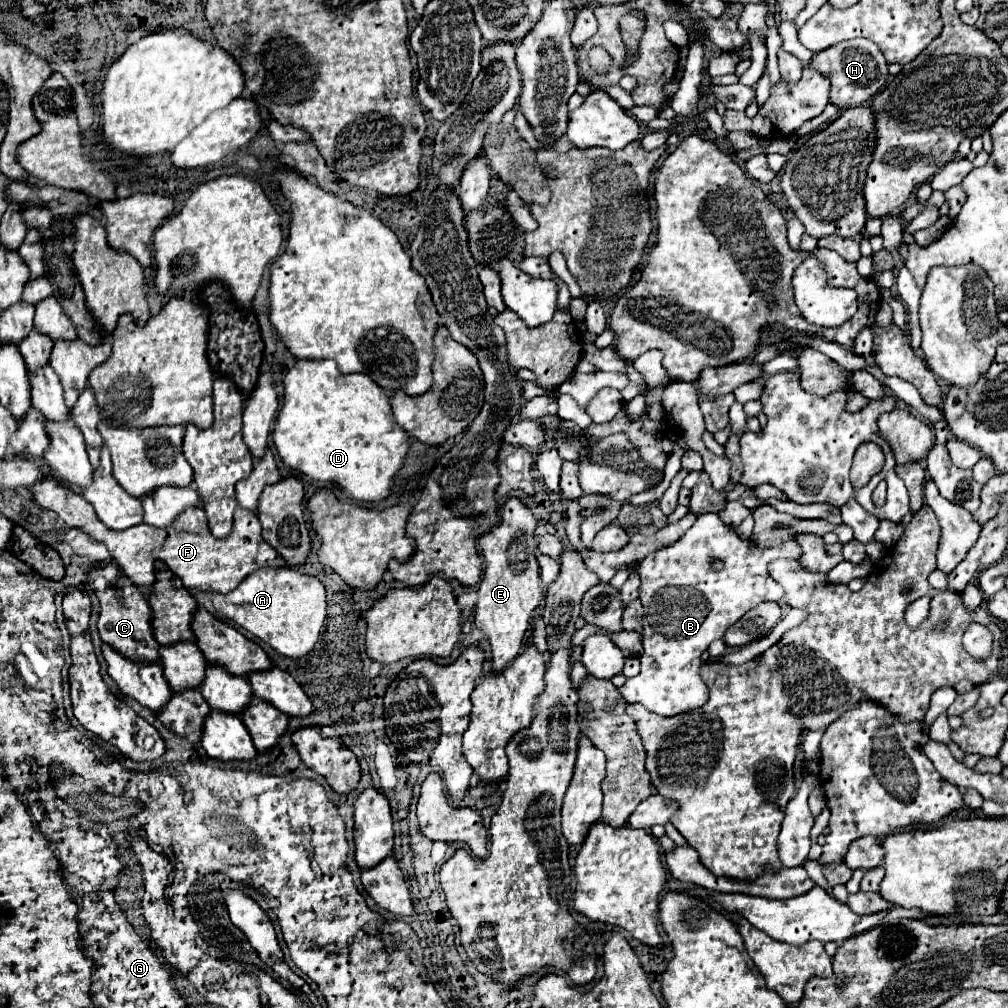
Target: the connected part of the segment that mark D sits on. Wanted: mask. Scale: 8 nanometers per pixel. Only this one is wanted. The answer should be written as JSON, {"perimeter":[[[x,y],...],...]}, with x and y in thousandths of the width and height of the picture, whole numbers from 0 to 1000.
{"perimeter":[[[292,357],[292,363],[284,365],[282,367],[282,395],[280,395],[280,405],[274,413],[274,423],[272,423],[272,442],[276,446],[276,452],[280,454],[280,458],[298,468],[298,470],[304,470],[306,474],[312,474],[312,476],[319,476],[319,478],[333,478],[341,488],[343,492],[351,494],[351,496],[361,496],[361,498],[375,498],[379,494],[383,494],[387,490],[387,484],[389,484],[389,474],[393,470],[393,466],[399,462],[399,456],[405,448],[405,431],[393,421],[391,413],[389,413],[389,405],[387,405],[387,397],[385,397],[385,391],[381,385],[377,385],[367,373],[361,373],[361,371],[339,371],[333,363],[331,357]]]}

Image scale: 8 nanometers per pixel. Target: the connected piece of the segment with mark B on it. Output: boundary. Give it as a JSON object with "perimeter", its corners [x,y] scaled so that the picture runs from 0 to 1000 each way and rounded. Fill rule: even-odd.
{"perimeter":[[[694,510],[688,522],[675,536],[635,556],[635,565],[633,565],[637,575],[635,595],[639,601],[639,627],[637,627],[639,649],[635,651],[637,665],[629,673],[621,675],[621,679],[615,683],[615,688],[623,696],[635,696],[643,704],[655,710],[669,710],[669,708],[694,702],[702,694],[702,683],[692,669],[696,659],[694,649],[708,635],[716,633],[718,627],[738,611],[738,607],[752,601],[754,597],[762,597],[762,595],[772,597],[778,585],[770,585],[770,577],[762,569],[762,560],[768,554],[792,554],[792,552],[794,552],[794,544],[790,536],[783,536],[766,544],[754,545],[746,536],[736,536],[724,522],[720,522],[714,516],[712,510]],[[708,554],[714,554],[718,558],[718,563],[714,567],[704,565],[704,556]]]}

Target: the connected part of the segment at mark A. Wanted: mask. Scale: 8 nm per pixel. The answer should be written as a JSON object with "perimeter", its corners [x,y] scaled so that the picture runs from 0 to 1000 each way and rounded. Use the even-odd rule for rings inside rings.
{"perimeter":[[[288,562],[258,563],[244,571],[228,589],[212,589],[210,597],[216,609],[234,617],[286,653],[304,651],[312,643],[323,613],[321,579]]]}

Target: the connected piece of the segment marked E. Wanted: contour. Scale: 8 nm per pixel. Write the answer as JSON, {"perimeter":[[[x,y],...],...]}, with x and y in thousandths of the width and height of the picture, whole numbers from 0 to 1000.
{"perimeter":[[[504,494],[496,504],[496,520],[474,536],[482,563],[474,583],[470,621],[476,623],[486,635],[490,665],[498,665],[510,651],[516,649],[520,629],[526,623],[528,605],[540,591],[540,583],[534,573],[536,563],[530,552],[532,520],[532,512],[516,494]]]}

